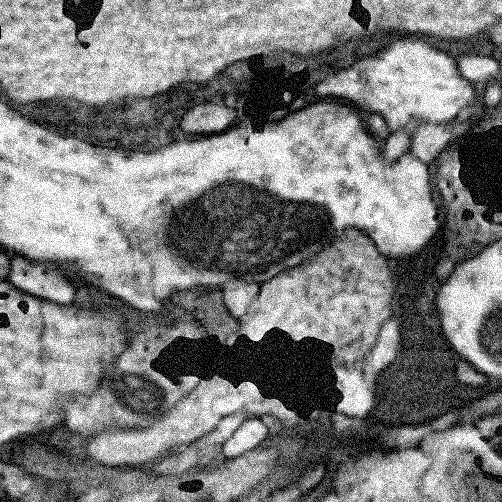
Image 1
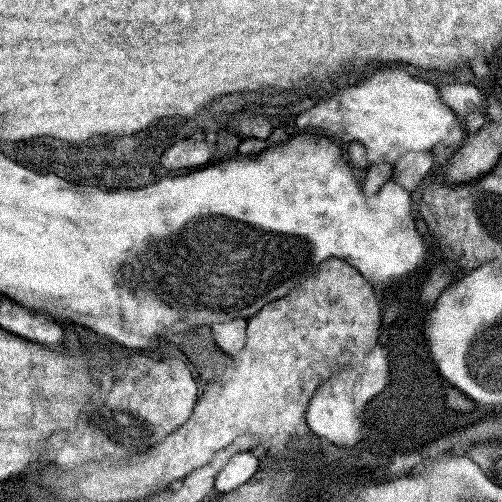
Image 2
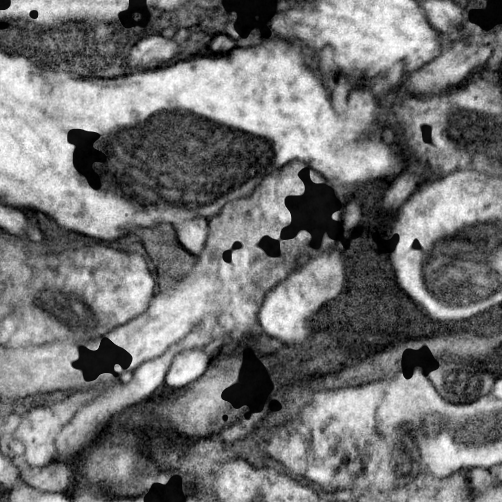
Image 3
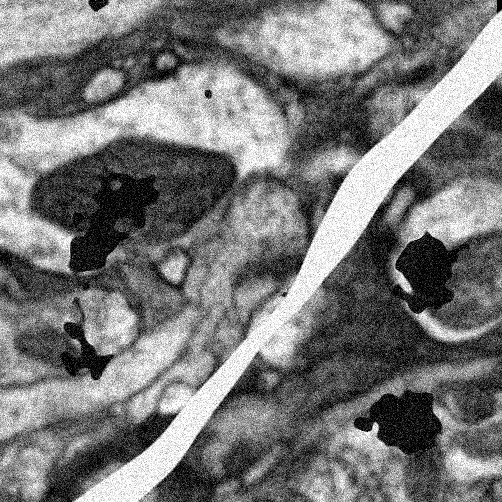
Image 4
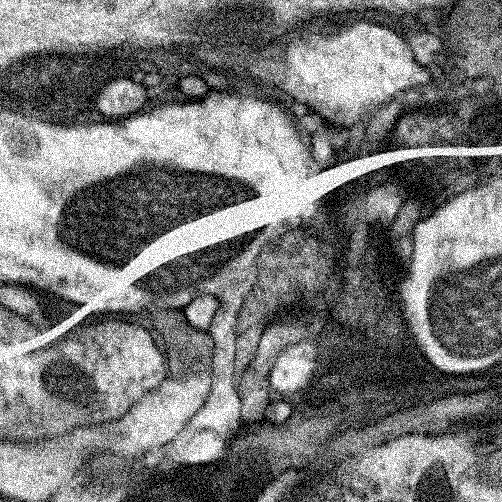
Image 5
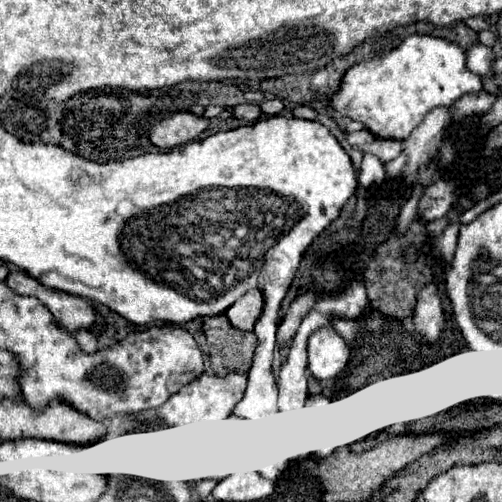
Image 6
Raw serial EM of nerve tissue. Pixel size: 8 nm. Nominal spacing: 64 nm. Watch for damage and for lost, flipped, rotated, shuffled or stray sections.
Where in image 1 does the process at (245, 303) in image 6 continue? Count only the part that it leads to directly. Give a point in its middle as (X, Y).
(237, 293)

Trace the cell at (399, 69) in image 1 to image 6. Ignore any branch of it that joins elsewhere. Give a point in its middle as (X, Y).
(392, 94)

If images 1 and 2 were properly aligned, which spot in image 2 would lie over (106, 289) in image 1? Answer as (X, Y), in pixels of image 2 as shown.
(93, 327)

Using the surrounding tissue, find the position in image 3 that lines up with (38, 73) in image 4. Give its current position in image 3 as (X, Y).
(81, 28)

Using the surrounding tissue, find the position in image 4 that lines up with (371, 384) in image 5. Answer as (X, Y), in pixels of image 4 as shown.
(358, 350)

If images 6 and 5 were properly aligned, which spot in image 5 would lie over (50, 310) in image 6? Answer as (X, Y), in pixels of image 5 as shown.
(3, 301)

